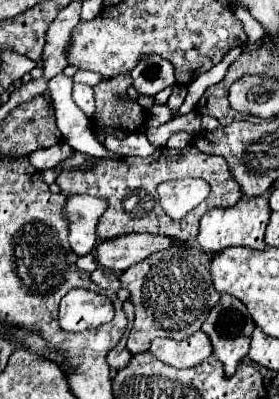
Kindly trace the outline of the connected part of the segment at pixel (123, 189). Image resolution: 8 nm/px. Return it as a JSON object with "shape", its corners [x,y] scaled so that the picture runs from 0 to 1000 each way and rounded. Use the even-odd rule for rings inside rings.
{"shape":[[[667,366],[659,376],[631,371],[581,371],[581,381],[552,381],[530,396],[430,396],[430,401],[373,401],[373,396],[330,396],[294,381],[258,381],[244,396],[229,396],[208,416],[201,461],[215,466],[215,481],[229,491],[244,486],[330,486],[358,496],[387,496],[387,526],[358,541],[358,556],[344,566],[344,586],[358,602],[387,602],[430,586],[466,581],[530,581],[530,586],[581,586],[631,596],[645,607],[688,607],[710,586],[710,551],[731,531],[760,521],[810,521],[839,516],[867,496],[860,461],[832,446],[817,411],[789,391],[746,391],[710,381],[695,366]],[[308,406],[344,406],[323,426],[294,426]],[[631,441],[717,441],[760,466],[753,491],[695,521],[667,546],[645,556],[609,551],[573,511],[559,506],[559,466],[588,451],[616,451]]]}

